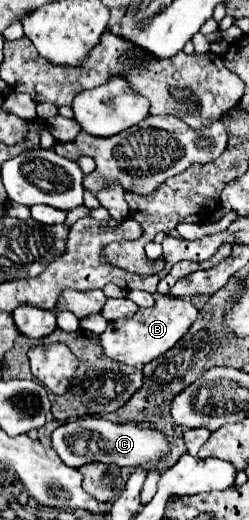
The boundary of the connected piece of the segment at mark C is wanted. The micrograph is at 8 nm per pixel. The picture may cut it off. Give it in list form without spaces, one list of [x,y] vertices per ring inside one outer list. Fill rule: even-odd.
[[[80,418],[76,422],[62,424],[52,434],[52,448],[72,468],[80,468],[90,462],[114,464],[120,468],[154,470],[160,460],[170,454],[170,442],[164,432],[142,428],[138,424],[116,424],[102,418]]]

